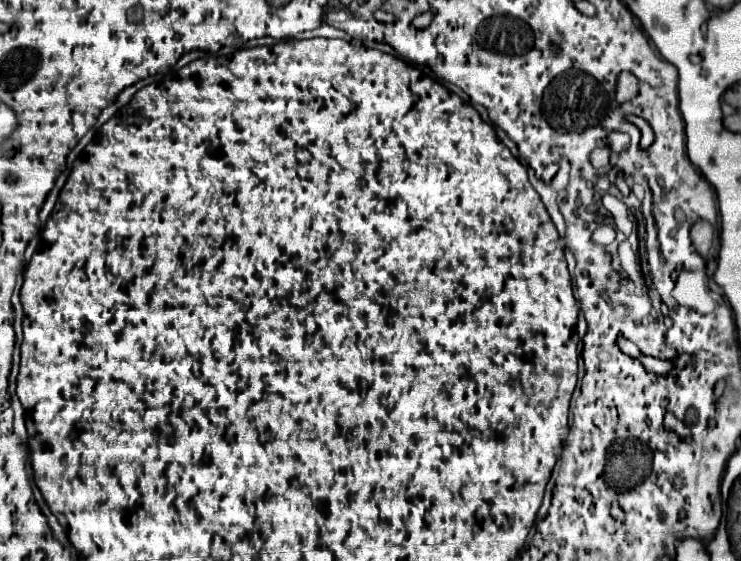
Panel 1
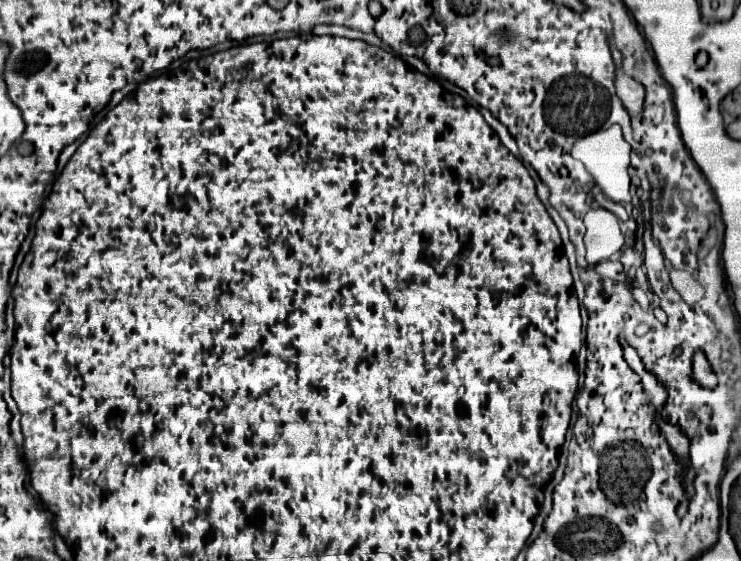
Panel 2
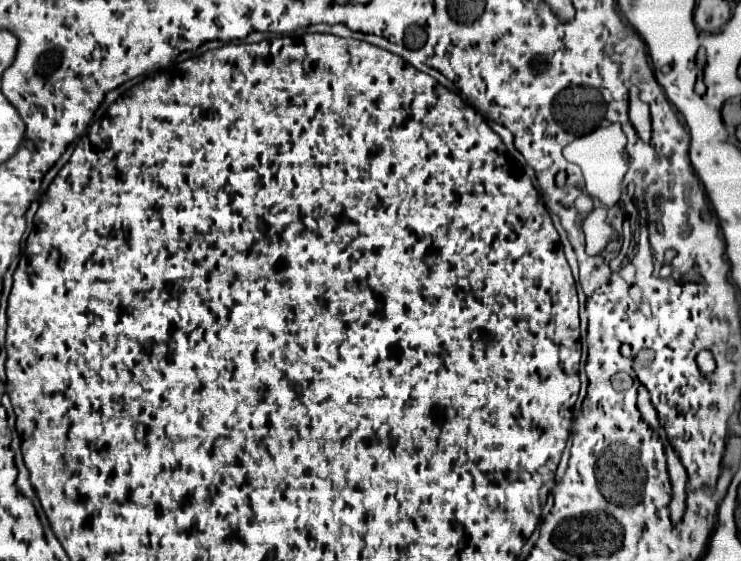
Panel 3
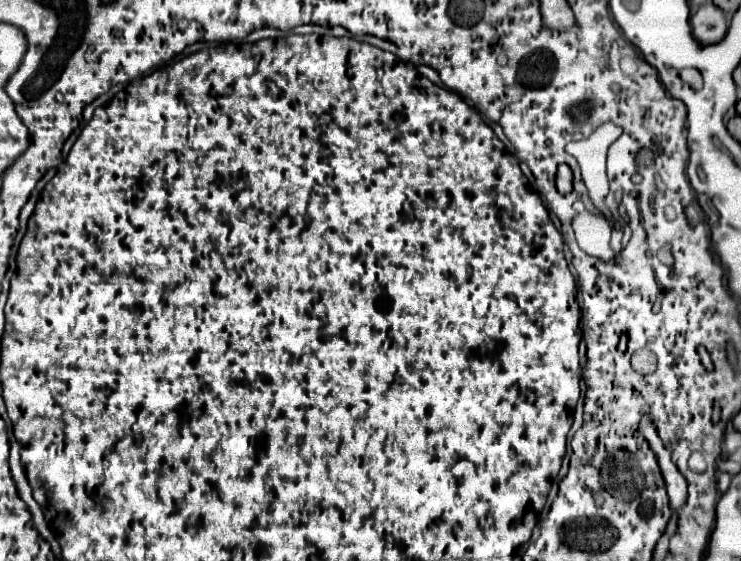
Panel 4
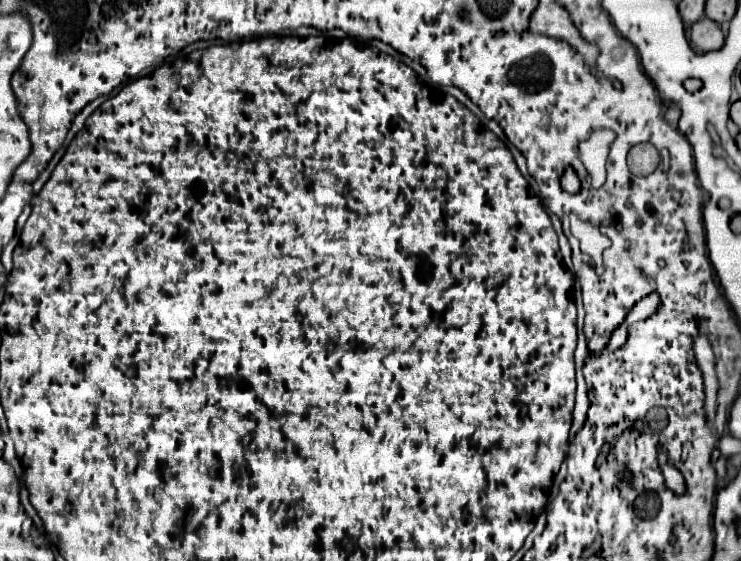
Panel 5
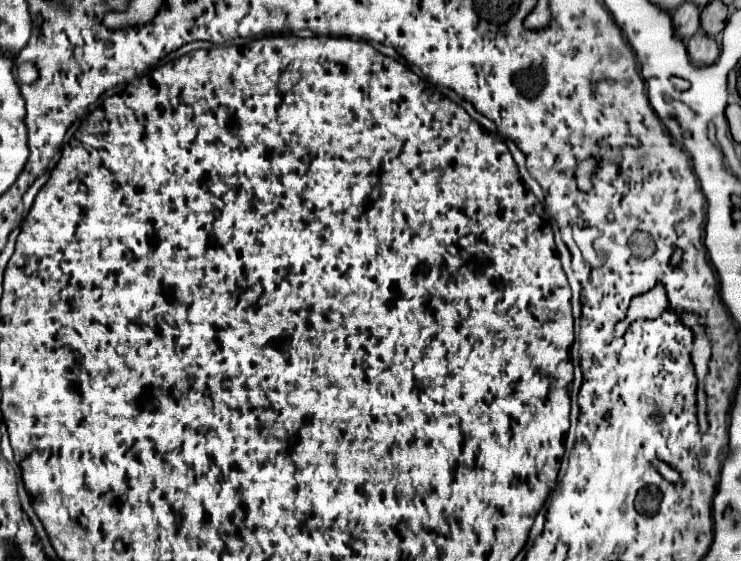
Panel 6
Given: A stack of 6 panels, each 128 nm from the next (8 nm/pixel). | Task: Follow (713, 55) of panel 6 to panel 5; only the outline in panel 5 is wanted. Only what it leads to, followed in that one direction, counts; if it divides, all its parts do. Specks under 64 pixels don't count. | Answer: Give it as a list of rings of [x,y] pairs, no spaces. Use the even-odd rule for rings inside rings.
[[[704,16],[704,20],[692,24],[690,42],[696,52],[710,52],[710,50],[718,50],[724,44],[724,34],[716,22]]]

